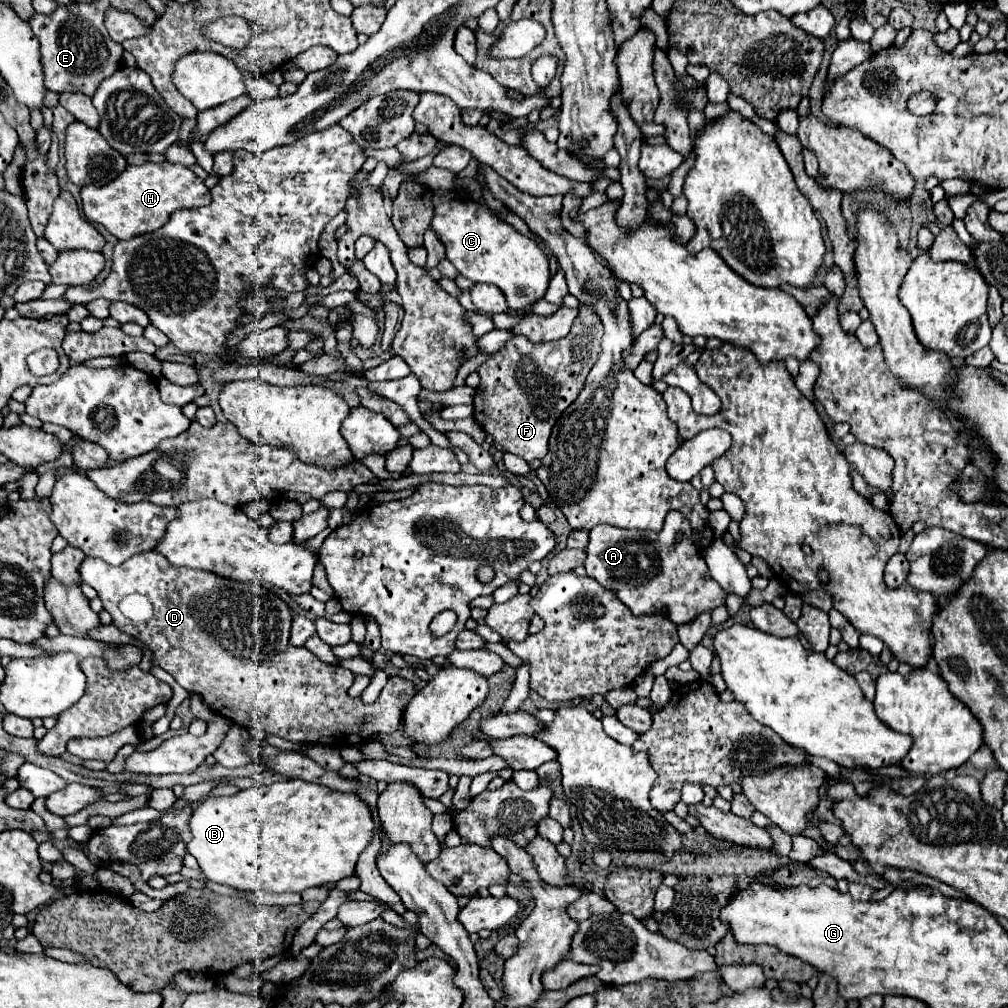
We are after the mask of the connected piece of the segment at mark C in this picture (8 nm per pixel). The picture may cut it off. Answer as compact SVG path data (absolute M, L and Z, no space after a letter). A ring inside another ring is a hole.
M452 201L436 207L432 229L446 247L448 261L474 283L496 285L508 303L508 309L530 311L530 307L544 297L550 283L550 265L538 243L514 231L504 219L496 217L476 201Z

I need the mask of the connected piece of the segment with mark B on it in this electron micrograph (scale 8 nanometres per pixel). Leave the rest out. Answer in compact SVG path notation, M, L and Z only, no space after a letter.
M290 779L272 785L258 785L232 797L206 797L190 817L192 841L188 843L188 853L196 857L202 873L214 883L250 891L296 893L350 877L358 855L372 837L372 829L374 823L370 809L354 793L338 793L316 783Z

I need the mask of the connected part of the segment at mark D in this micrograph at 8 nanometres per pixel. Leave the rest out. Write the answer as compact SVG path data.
M156 551L132 555L120 567L112 567L102 559L86 557L80 565L82 583L94 587L112 615L112 623L146 643L154 653L154 663L168 671L178 685L188 693L198 693L210 707L238 723L240 727L258 727L292 743L312 743L326 747L350 747L372 739L374 735L390 735L400 729L402 713L408 701L416 695L416 685L404 677L390 677L376 703L368 705L360 697L350 697L348 687L354 673L322 665L306 647L298 649L288 643L286 617L292 617L290 607L274 593L260 585L222 579L214 573L198 569L174 569L166 557Z

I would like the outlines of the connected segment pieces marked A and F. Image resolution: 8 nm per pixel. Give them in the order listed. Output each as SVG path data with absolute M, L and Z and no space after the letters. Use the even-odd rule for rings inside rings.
M670 511L666 515L660 533L596 525L590 529L590 543L586 547L586 575L594 577L602 587L616 593L634 615L664 613L676 625L690 623L698 613L716 609L726 599L726 591L708 573L708 565L696 547L698 541L700 537L692 533L686 515L678 511ZM678 531L686 533L680 543L676 543ZM634 571L644 571L644 577L628 577L634 575Z
M580 305L570 333L558 341L532 343L522 335L512 337L478 367L482 383L474 393L474 419L504 451L528 463L542 459L548 451L552 427L564 409L574 403L600 355L602 333L604 325L594 309Z

